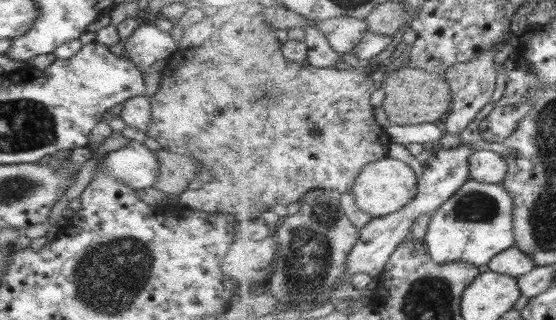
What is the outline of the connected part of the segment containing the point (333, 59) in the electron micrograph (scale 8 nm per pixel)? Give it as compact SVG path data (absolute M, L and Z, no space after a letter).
M308 25L304 31L305 43L309 48L308 65L316 68L334 68L341 62L341 54L332 48L330 41L318 25Z

